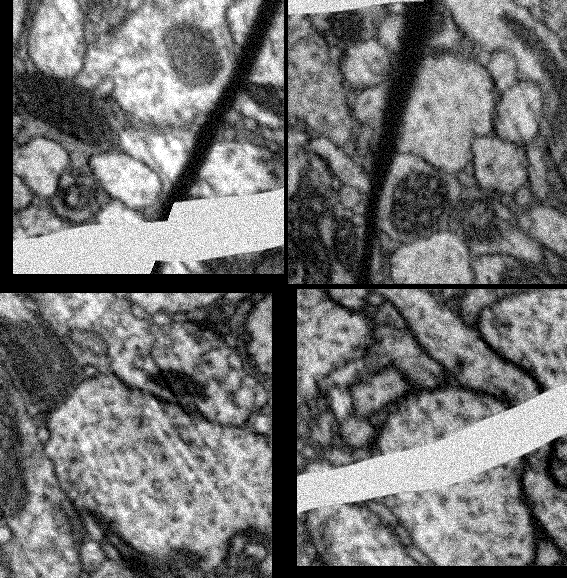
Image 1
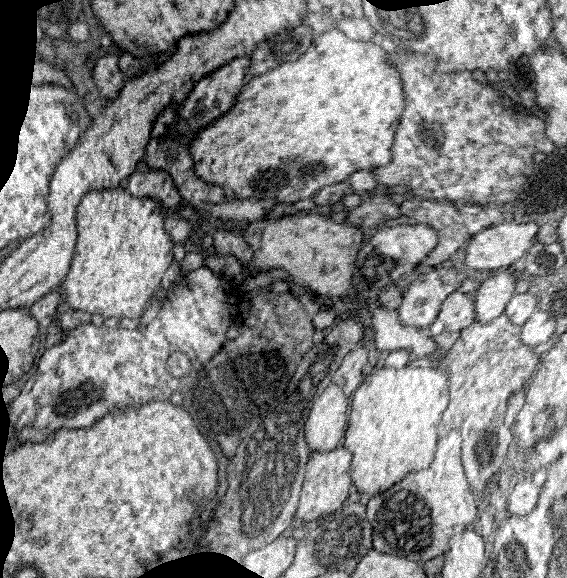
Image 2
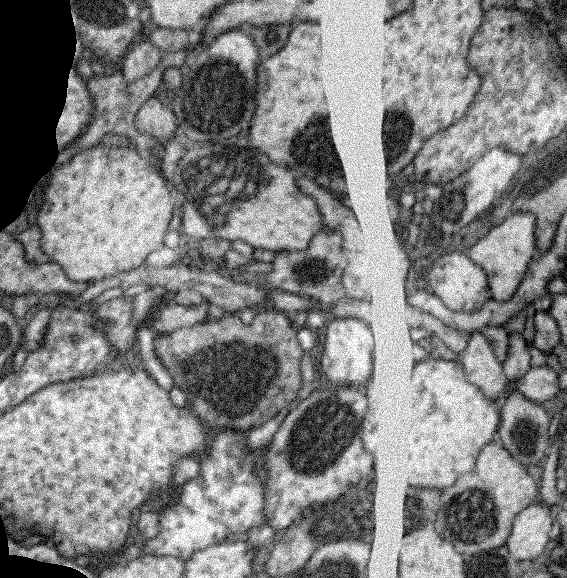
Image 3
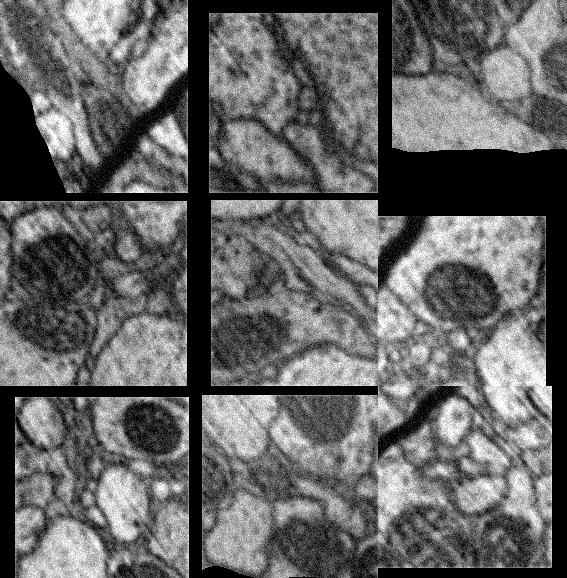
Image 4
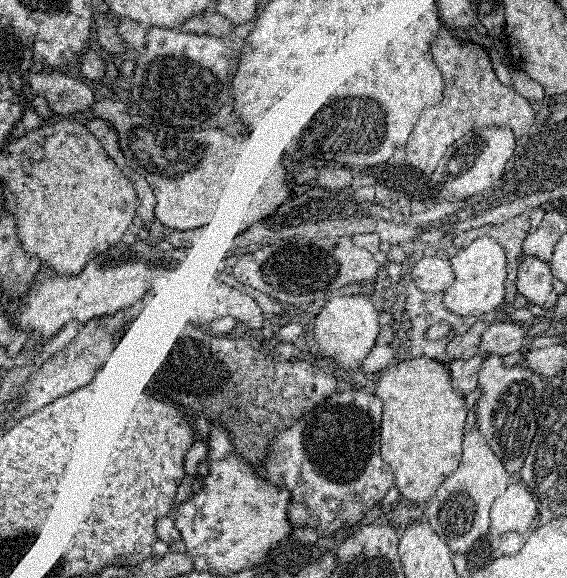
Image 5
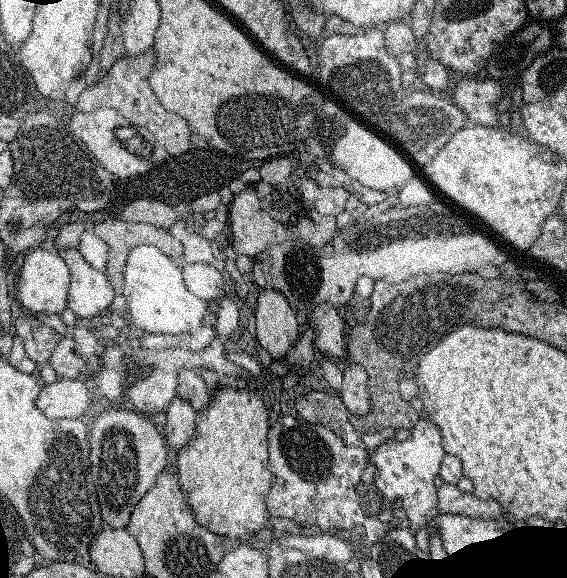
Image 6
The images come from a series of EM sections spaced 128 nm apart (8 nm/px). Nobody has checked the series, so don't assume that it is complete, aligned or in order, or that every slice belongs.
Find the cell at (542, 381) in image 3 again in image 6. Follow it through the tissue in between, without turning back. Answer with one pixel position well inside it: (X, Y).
(68, 399)

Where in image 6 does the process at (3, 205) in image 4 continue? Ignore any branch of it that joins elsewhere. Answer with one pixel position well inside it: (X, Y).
(334, 26)

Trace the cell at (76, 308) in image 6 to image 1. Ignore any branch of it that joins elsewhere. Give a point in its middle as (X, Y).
(365, 65)

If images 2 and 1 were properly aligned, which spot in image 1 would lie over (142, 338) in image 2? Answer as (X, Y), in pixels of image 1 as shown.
(133, 323)

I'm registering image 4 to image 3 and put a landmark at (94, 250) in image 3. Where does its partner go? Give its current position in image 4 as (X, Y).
(374, 241)

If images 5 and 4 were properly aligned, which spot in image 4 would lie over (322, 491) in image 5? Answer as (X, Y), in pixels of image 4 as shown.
(349, 444)

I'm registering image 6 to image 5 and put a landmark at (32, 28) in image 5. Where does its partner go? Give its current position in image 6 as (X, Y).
(489, 30)

